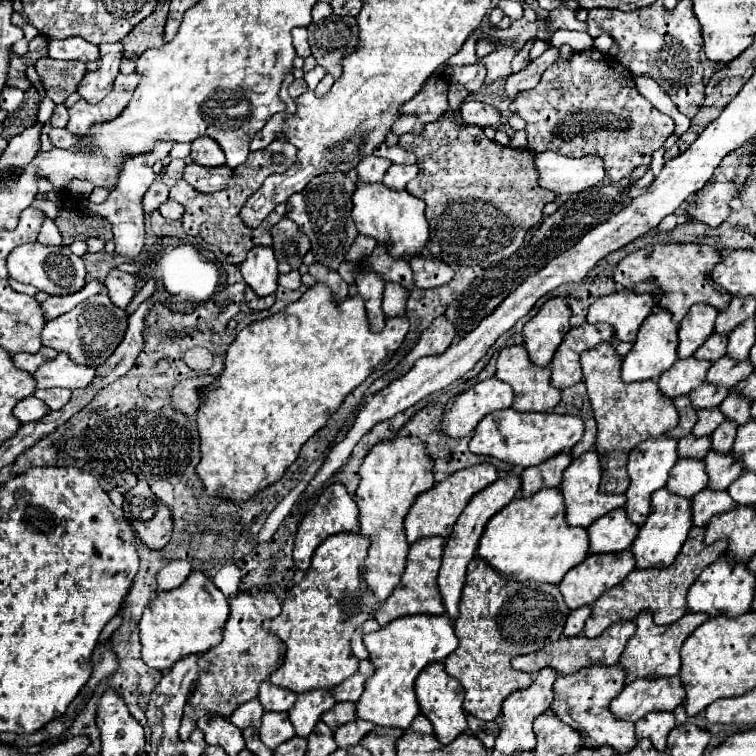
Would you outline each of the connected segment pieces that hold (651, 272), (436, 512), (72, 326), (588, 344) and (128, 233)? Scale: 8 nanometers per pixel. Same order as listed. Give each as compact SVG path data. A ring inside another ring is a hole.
M695 243L655 245L653 249L645 247L621 259L613 271L613 279L627 289L635 289L639 293L651 293L655 305L669 309L673 313L673 321L679 323L687 315L689 307L695 303L709 303L721 311L731 301L731 295L722 293L726 291L711 281L711 269L719 261L721 253L711 249L711 245L695 245Z
M481 463L481 465L467 467L467 469L461 469L459 473L449 475L445 481L437 483L433 489L419 495L417 501L413 503L411 511L405 517L407 541L415 543L415 541L419 541L423 537L435 537L435 535L449 537L457 517L463 513L463 509L471 501L471 497L475 493L479 493L481 489L485 489L487 485L491 485L495 479L497 479L497 469L493 465L489 465L489 463Z
M93 295L87 301L79 303L73 311L57 317L55 321L47 321L41 331L43 347L51 347L55 351L63 351L77 365L103 365L107 357L113 355L117 345L123 341L127 331L127 315L123 309L111 305L107 295Z
M583 323L581 327L569 329L563 343L559 345L553 361L551 361L551 385L557 389L573 387L583 379L580 355L583 351L595 347L601 341L611 341L613 329L607 323Z
M161 143L155 145L153 153L147 153L147 157L131 157L131 161L127 161L127 165L123 165L123 175L119 175L119 185L115 187L115 191L109 193L109 199L101 205L95 205L91 201L81 201L79 209L83 209L85 215L99 215L99 217L105 217L111 225L113 225L113 241L115 241L115 253L119 255L125 255L125 257L137 257L141 247L143 247L143 239L145 239L145 231L143 231L143 219L145 219L145 213L143 213L143 195L145 191L151 187L151 183L155 181L155 171L153 171L153 165L157 161L163 161L169 151L171 151L171 143Z

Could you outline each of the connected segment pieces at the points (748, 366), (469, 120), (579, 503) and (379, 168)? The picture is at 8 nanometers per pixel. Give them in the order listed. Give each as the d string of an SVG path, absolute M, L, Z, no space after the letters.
M723 355L711 365L711 369L707 373L707 383L715 383L715 385L723 385L723 387L731 389L731 387L739 385L739 381L743 381L743 377L747 377L751 373L753 373L753 363L749 359L737 361L737 359Z
M467 99L461 105L461 121L463 125L477 125L477 127L497 127L501 123L501 113L481 101Z
M591 447L587 453L581 457L573 459L573 463L565 469L563 473L563 483L561 483L561 493L567 503L567 523L573 527L589 527L595 519L603 517L605 513L623 507L627 497L625 495L603 495L599 491L599 481L601 481L601 463L599 463L599 453L595 447Z
M369 155L369 157L363 157L357 165L357 173L359 173L359 179L367 179L367 181L379 181L383 179L385 171L391 167L391 161L383 159L383 157L375 157L375 155Z

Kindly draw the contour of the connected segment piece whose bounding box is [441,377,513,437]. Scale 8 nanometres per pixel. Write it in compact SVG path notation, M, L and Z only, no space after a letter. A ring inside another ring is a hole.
M497 377L479 381L475 387L455 395L445 405L443 413L443 433L449 437L467 437L477 423L497 411L513 405L513 389Z

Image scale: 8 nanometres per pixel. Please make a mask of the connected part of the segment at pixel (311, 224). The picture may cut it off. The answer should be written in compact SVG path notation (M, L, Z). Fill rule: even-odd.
M325 173L315 177L303 193L295 193L287 207L291 209L287 215L291 221L295 221L303 233L311 241L311 253L315 259L331 269L337 269L345 261L345 253L349 251L351 243L359 235L351 217L351 195L355 191L355 183L345 173Z

